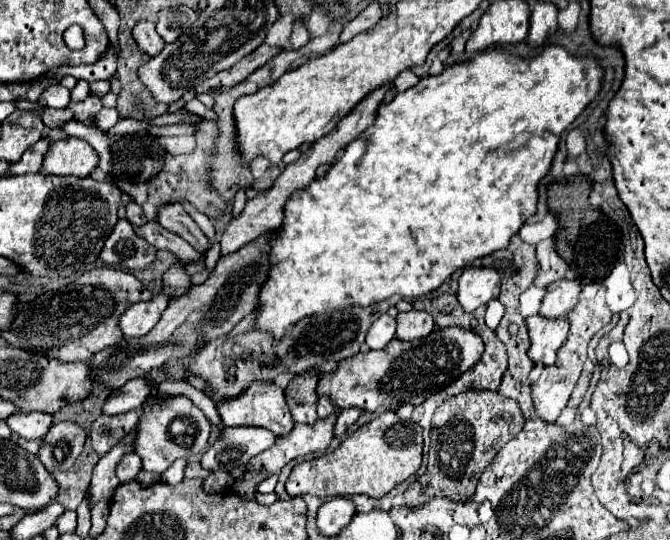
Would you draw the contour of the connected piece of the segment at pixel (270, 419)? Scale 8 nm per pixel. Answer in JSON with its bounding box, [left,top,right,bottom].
[219,382,293,436]

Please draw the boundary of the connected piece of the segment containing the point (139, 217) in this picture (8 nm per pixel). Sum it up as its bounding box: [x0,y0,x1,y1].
[125,202,147,226]

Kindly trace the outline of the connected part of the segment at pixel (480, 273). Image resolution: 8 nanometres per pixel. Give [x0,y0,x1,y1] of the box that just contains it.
[457,268,501,312]

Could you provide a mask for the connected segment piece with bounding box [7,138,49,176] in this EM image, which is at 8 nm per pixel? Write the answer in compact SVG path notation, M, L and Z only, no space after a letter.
M41 138L37 144L33 144L33 148L29 148L29 152L25 152L25 156L21 156L21 160L19 160L17 164L11 164L11 166L9 166L7 174L9 174L9 176L15 176L15 174L39 172L47 148L49 148L49 140Z

